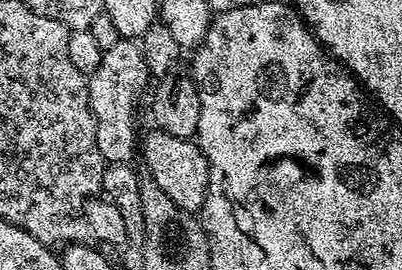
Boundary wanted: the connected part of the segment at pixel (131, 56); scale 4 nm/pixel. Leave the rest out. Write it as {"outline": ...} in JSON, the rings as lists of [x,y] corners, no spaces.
{"outline":[[[121,40],[114,44],[114,48],[104,52],[96,71],[87,75],[88,100],[96,121],[98,152],[108,164],[128,164],[138,154],[136,118],[132,115],[136,110],[136,82],[132,78],[136,78],[140,86],[150,82],[140,43],[136,40]]]}

